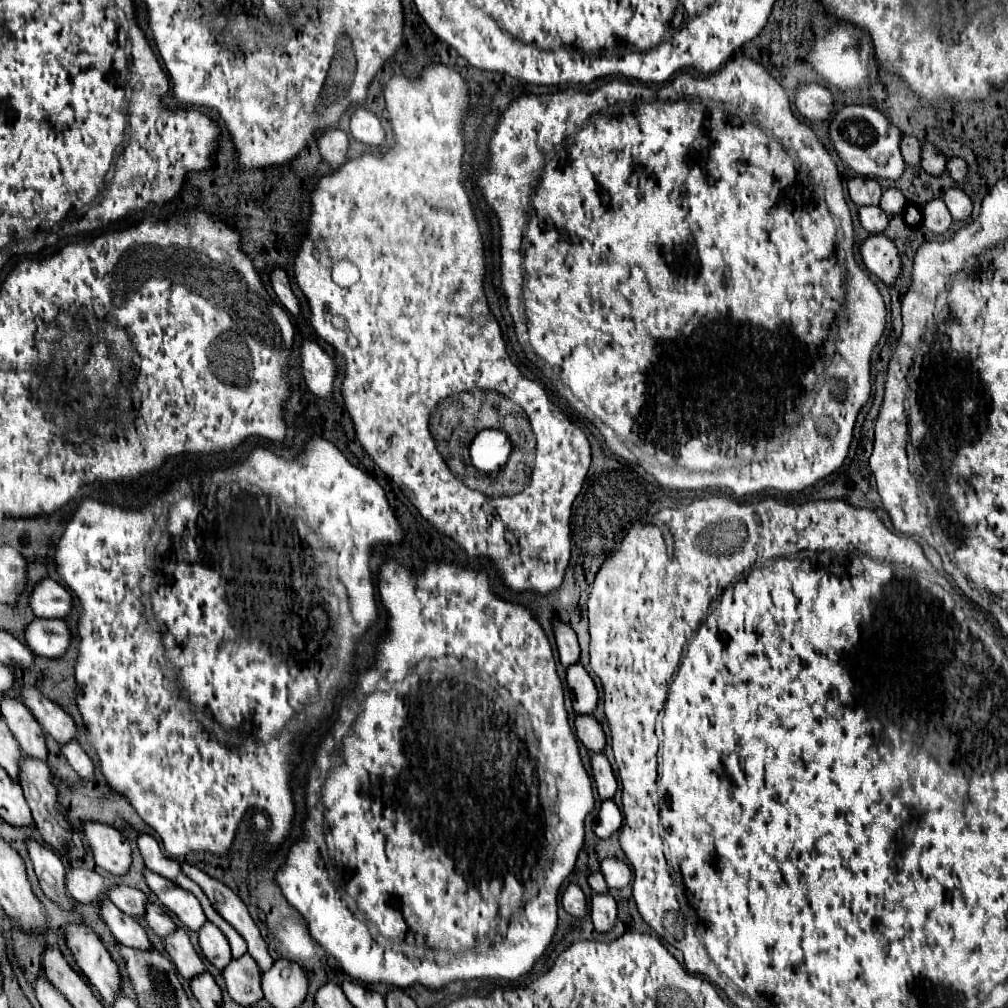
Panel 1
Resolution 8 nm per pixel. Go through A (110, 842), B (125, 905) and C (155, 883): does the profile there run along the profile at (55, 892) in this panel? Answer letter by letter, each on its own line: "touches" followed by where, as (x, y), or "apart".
A: apart
B: apart
C: apart

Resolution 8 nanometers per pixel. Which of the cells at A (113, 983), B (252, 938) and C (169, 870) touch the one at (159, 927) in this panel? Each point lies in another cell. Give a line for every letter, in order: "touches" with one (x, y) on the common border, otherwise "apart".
A: apart
B: apart
C: apart

